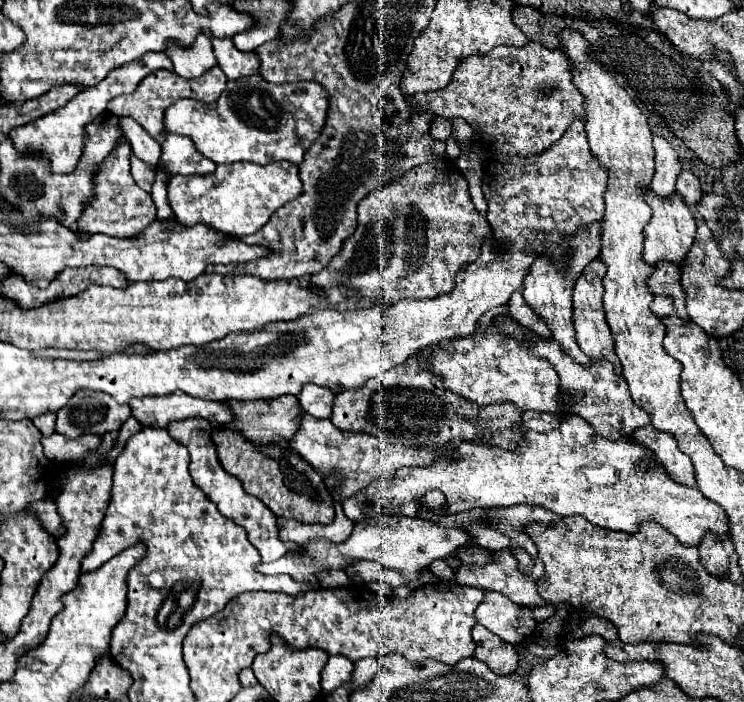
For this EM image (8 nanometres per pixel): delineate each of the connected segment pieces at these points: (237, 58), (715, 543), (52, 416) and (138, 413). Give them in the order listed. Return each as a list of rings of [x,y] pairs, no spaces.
[[[210,37],[212,47],[216,51],[216,59],[220,69],[226,73],[228,79],[246,77],[246,51],[240,51],[234,47],[234,41],[230,37],[216,39]]]
[[[706,533],[702,537],[702,541],[698,543],[698,551],[700,551],[700,563],[702,567],[716,577],[718,581],[726,581],[728,575],[728,553],[724,551],[724,545],[720,539],[716,539],[714,533]]]
[[[42,413],[38,415],[38,419],[32,419],[34,425],[44,433],[44,435],[52,435],[56,433],[56,413]]]
[[[174,393],[174,395],[154,395],[154,397],[142,397],[142,399],[132,399],[130,403],[132,417],[144,425],[158,425],[166,427],[170,421],[178,419],[188,419],[188,417],[202,417],[208,419],[210,423],[228,423],[232,419],[232,413],[228,405],[224,403],[212,403],[206,399]]]

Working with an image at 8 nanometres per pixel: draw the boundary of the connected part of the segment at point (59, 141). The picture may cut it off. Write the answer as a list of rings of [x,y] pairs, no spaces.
[[[150,53],[150,55],[142,55],[142,59],[134,59],[134,63],[126,63],[122,67],[116,67],[108,73],[108,77],[104,81],[100,81],[94,87],[88,87],[84,91],[80,91],[70,103],[66,103],[64,107],[34,119],[26,125],[14,127],[8,133],[8,139],[12,141],[12,145],[20,151],[20,153],[34,153],[40,155],[48,161],[50,171],[52,173],[60,173],[60,175],[68,175],[74,171],[74,167],[78,165],[80,157],[82,157],[82,147],[84,147],[84,137],[86,137],[86,125],[92,123],[94,119],[98,119],[104,111],[106,111],[106,103],[118,95],[126,95],[126,93],[134,93],[134,89],[138,87],[138,83],[150,75],[156,69],[172,69],[170,59],[164,53]]]

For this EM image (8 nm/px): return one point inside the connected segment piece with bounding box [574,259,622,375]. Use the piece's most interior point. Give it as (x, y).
(592, 332)

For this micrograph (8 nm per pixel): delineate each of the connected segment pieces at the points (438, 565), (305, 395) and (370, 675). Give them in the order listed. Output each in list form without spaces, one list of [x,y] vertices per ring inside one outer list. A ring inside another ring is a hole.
[[[442,559],[432,561],[430,571],[432,571],[436,577],[440,577],[440,579],[454,579],[454,571],[452,571],[452,569],[446,565],[446,561],[442,561]]]
[[[306,385],[302,389],[302,393],[298,395],[298,401],[302,401],[302,409],[306,413],[310,413],[312,417],[326,419],[332,415],[334,393],[326,391],[324,387],[318,387],[318,385]]]
[[[376,657],[360,659],[360,661],[356,663],[356,671],[354,671],[354,675],[352,675],[352,683],[356,683],[356,685],[366,685],[366,683],[370,683],[370,681],[374,679],[376,671],[378,671],[378,659],[376,659]]]

